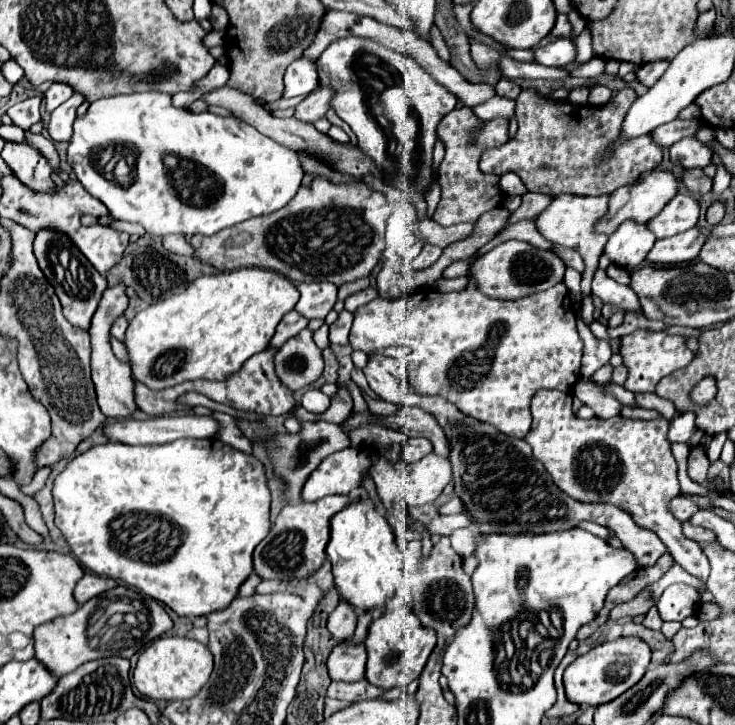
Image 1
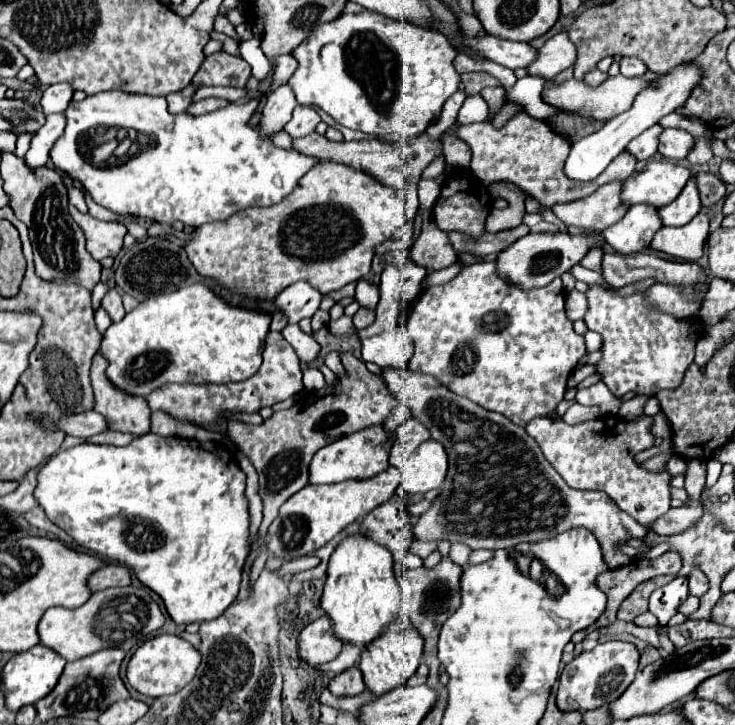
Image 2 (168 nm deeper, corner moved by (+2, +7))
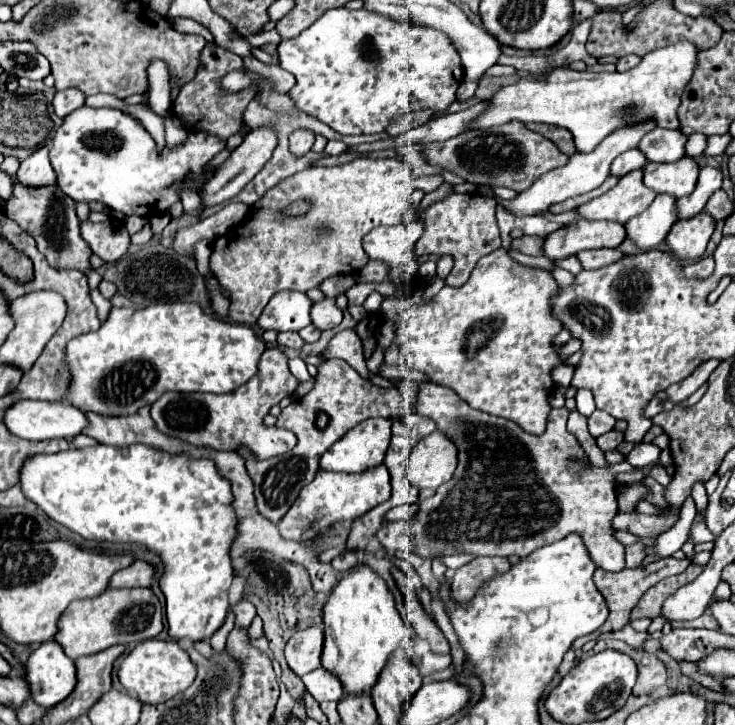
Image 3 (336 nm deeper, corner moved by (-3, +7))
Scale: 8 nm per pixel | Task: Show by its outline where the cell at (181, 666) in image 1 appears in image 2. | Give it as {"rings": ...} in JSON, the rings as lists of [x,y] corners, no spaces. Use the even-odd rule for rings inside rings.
{"rings":[[[161,634],[143,642],[135,650],[127,666],[127,680],[137,692],[151,698],[159,698],[161,694],[173,694],[173,692],[151,692],[151,690],[177,690],[179,692],[183,686],[187,686],[193,680],[199,664],[201,664],[201,652],[193,644],[173,634]]]}

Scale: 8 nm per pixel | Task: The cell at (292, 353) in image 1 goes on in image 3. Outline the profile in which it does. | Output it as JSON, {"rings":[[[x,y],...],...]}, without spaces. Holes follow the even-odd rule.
{"rings":[[[280,332],[280,334],[278,334],[278,346],[280,346],[280,348],[300,350],[300,348],[304,346],[304,340],[300,338],[298,332]]]}

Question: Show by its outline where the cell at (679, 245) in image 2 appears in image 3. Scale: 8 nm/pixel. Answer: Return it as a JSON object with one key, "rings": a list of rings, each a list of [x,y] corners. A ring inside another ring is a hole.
{"rings":[[[702,210],[702,214],[696,214],[694,218],[678,220],[666,236],[666,244],[678,258],[700,260],[714,232],[714,224],[716,220]]]}

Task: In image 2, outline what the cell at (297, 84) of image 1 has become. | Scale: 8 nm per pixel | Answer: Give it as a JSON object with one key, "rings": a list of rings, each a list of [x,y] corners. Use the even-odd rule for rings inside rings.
{"rings":[[[289,82],[277,86],[267,96],[267,102],[263,106],[263,118],[261,118],[263,128],[259,130],[261,136],[269,138],[277,130],[281,130],[289,122],[295,106],[297,106],[297,100],[293,98],[293,90],[289,90]]]}

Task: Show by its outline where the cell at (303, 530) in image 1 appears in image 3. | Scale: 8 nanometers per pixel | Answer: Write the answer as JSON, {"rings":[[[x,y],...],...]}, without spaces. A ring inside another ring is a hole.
{"rings":[[[374,466],[366,474],[334,474],[318,470],[314,482],[300,490],[298,502],[278,522],[280,534],[288,540],[310,540],[340,520],[354,520],[390,498],[390,474],[386,466]]]}

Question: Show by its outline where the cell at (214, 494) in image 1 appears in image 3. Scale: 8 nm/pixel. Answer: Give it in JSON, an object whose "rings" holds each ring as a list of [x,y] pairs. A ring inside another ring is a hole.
{"rings":[[[134,444],[122,454],[114,446],[70,448],[56,454],[38,454],[26,458],[20,474],[20,490],[32,500],[50,520],[70,528],[88,540],[108,542],[140,542],[150,550],[160,552],[166,570],[160,588],[166,596],[168,634],[174,640],[188,638],[190,642],[208,640],[222,624],[228,612],[228,588],[234,580],[230,544],[236,536],[236,512],[232,508],[230,482],[224,480],[214,462],[194,460],[184,454],[164,454],[142,444]]]}

